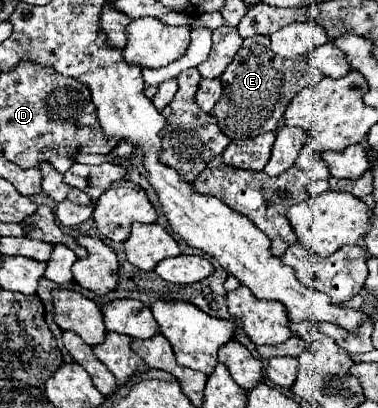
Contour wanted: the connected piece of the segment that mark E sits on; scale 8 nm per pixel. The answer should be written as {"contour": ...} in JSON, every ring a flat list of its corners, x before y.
{"contour":[[249,37,243,41,243,47,237,51,233,63,221,75,223,95,213,107,211,117,215,117,221,131,225,131,225,135,233,141,275,131,297,91,301,91,307,83,317,83,321,77,323,75,307,63,297,67,297,59,281,59,275,55,269,49,269,37]]}

